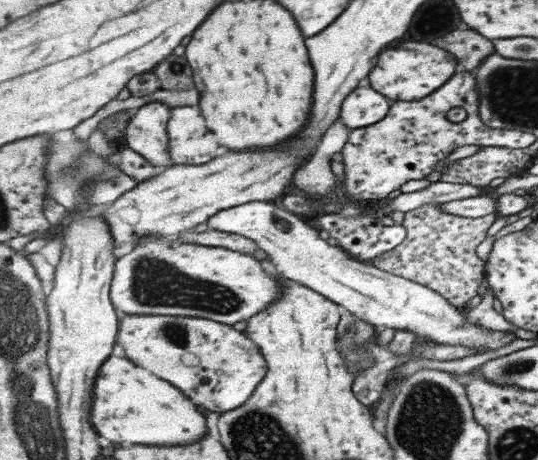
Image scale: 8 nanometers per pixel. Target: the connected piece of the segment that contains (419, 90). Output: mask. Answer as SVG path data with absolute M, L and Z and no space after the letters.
M408 42L404 50L392 48L386 50L384 56L380 56L380 64L376 66L376 72L372 72L370 80L374 88L380 88L388 98L394 100L420 100L440 88L456 68L456 58L450 52L444 52L432 44L424 42Z

